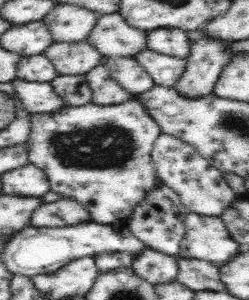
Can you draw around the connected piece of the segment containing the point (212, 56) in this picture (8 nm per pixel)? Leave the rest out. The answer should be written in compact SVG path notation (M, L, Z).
M206 35L194 37L186 58L186 66L174 89L184 98L197 99L212 93L224 68L232 60L228 42L214 41Z

